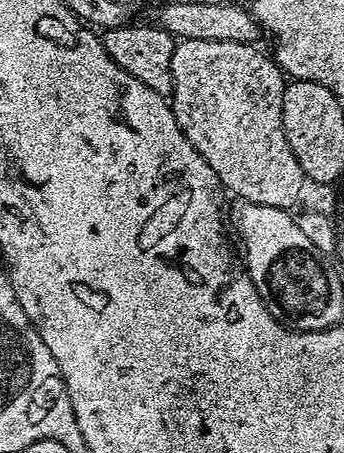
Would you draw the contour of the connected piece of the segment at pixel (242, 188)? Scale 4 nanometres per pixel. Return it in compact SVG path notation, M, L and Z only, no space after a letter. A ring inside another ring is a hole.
M185 38L177 41L176 51L172 57L172 92L170 95L170 105L176 122L182 128L182 132L186 136L186 140L190 140L190 144L194 144L194 148L206 160L206 164L210 164L210 168L214 168L214 172L218 176L221 187L225 191L228 190L237 199L253 202L254 204L266 204L270 208L278 208L279 210L291 211L292 205L300 198L300 193L304 190L306 179L302 168L298 164L298 160L294 156L294 152L290 148L290 144L286 140L286 132L284 131L284 121L282 120L282 100L284 99L284 87L286 85L285 75L279 66L271 57L268 58L262 51L256 50L255 45L246 42L223 42L222 40L190 40Z

